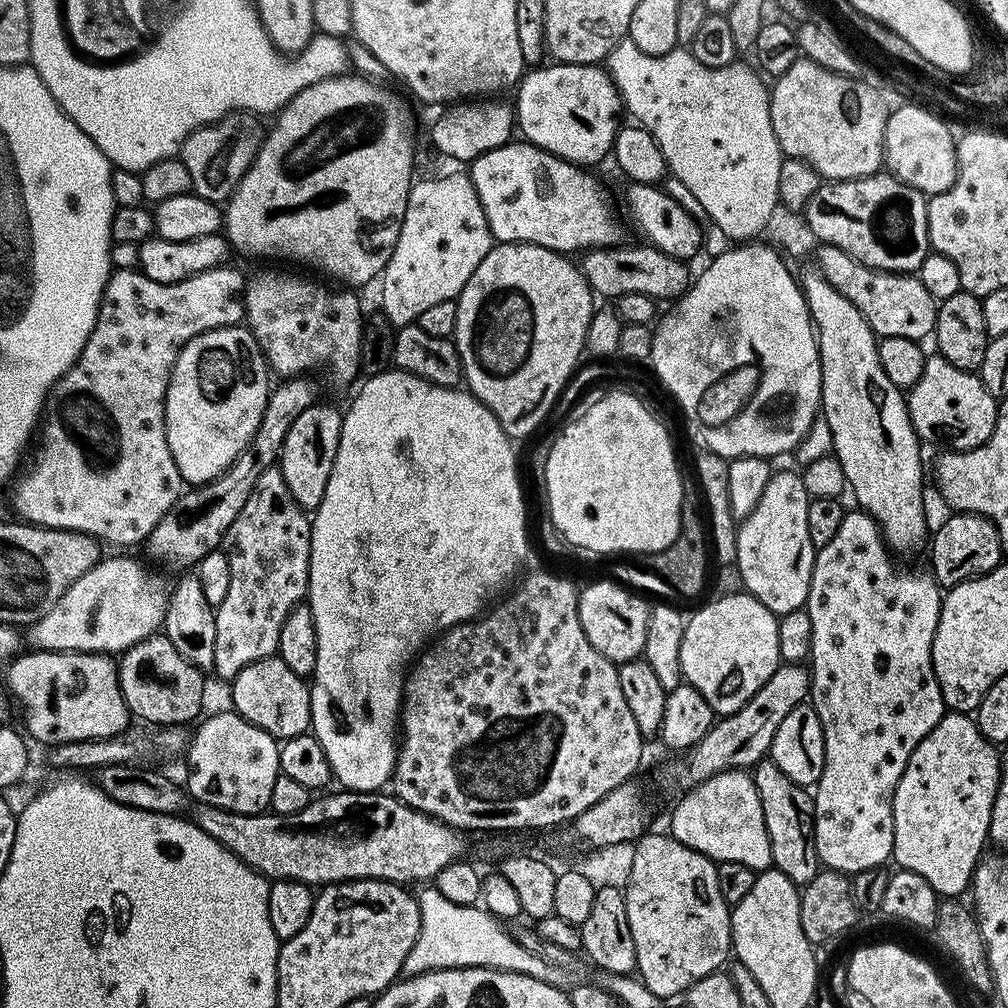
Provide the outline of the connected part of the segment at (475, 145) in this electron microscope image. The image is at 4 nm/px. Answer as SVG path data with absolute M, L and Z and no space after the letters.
M473 98L467 102L456 102L441 112L444 113L432 124L432 144L452 160L471 162L490 150L501 148L513 139L517 127L513 105L503 104L500 98Z

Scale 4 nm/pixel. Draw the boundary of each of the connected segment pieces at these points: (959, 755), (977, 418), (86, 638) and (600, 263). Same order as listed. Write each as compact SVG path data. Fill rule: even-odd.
M949 711L922 738L922 742L910 754L906 770L894 790L892 813L894 814L894 846L891 859L895 867L920 874L933 887L937 897L960 898L969 891L972 873L985 855L984 843L989 843L990 822L996 801L996 791L1000 785L1002 761L997 745L980 732L975 719L963 712Z
M939 354L925 359L923 376L907 393L906 399L910 422L925 445L941 444L941 449L965 452L982 446L994 430L997 397L989 394L979 375L946 362Z
M134 557L104 558L58 598L54 610L31 625L26 640L33 649L45 652L123 654L163 629L169 601L169 589L164 589L163 582L151 576Z
M639 243L633 248L601 246L589 248L583 253L582 259L584 261L579 261L578 267L587 278L593 293L597 297L612 296L612 298L628 294L644 294L655 302L661 302L661 300L672 302L686 295L690 283L689 265L662 250L649 246L647 243Z

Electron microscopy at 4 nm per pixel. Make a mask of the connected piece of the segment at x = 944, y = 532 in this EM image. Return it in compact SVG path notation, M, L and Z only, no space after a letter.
M958 511L948 515L952 516L946 517L937 528L935 525L930 536L930 544L932 540L930 571L936 583L944 590L967 580L973 580L983 572L993 572L1002 563L1002 557L1005 555L998 530L984 516Z

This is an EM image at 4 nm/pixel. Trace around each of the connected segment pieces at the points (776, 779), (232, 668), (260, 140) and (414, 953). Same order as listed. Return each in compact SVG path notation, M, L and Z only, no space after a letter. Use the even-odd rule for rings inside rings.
M770 758L756 765L751 778L758 790L758 798L762 798L762 818L766 818L773 865L797 886L808 884L822 868L816 853L816 801L813 793L803 784L790 782Z
M279 467L267 468L258 478L256 488L246 498L242 514L234 518L226 537L226 551L230 562L230 591L222 602L215 605L216 629L214 630L214 672L225 682L231 682L246 666L277 655L280 650L282 628L296 605L308 595L310 550L312 549L312 521L309 513L290 494L286 478Z
M234 112L224 116L215 124L205 124L196 128L184 139L178 159L186 162L190 170L192 191L196 195L217 202L227 201L238 182L250 170L258 150L264 144L265 125L260 125L261 117L251 112Z
M434 886L421 888L424 889L418 892L420 929L410 954L406 954L405 977L443 968L497 968L499 972L517 972L555 988L577 983L578 976L572 968L552 966L550 962L542 962L538 954L530 954L530 950L519 944L510 932L504 930L505 925L483 907L450 902L450 898L442 898Z

